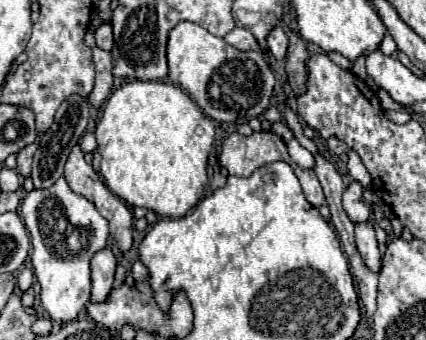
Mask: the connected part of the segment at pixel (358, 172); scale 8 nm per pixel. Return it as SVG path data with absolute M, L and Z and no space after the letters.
M350 150L348 152L348 174L356 180L356 182L360 182L360 184L364 184L364 188L368 190L368 188L372 188L372 178L368 176L368 170L364 168L364 164L360 162L360 156L354 152L354 150Z

